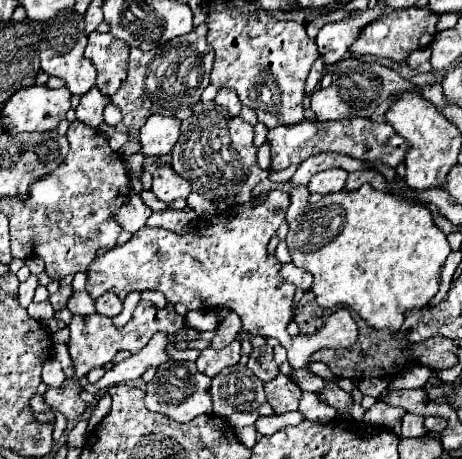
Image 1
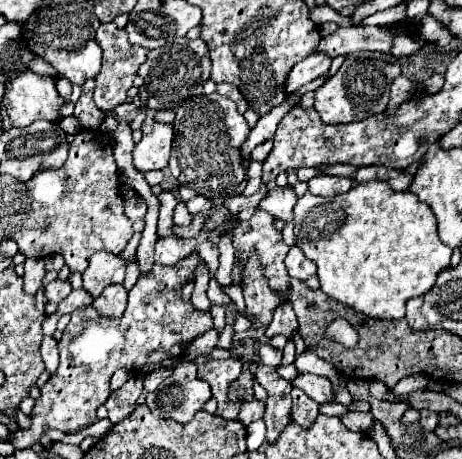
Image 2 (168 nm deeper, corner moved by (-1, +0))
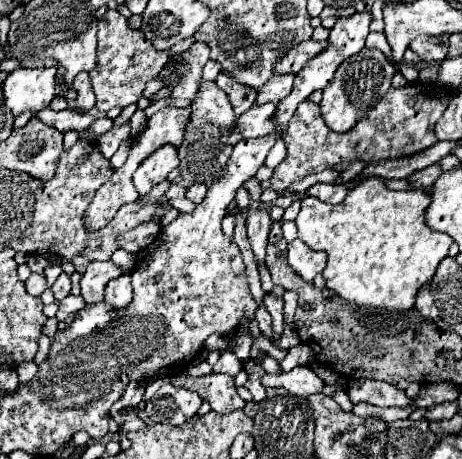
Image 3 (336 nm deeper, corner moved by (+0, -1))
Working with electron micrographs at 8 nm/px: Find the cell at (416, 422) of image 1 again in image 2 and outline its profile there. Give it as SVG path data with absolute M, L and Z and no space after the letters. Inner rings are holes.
M429 410L419 412L419 426L425 430L435 430L437 420L439 420L439 416L435 412L429 412Z

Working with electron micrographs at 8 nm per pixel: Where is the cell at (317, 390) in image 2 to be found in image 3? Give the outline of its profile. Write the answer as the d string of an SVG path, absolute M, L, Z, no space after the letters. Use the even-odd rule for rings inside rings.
M294 367L292 371L280 371L276 375L266 373L262 377L264 387L284 387L288 393L298 397L308 397L314 393L322 393L324 383L316 377L310 367Z

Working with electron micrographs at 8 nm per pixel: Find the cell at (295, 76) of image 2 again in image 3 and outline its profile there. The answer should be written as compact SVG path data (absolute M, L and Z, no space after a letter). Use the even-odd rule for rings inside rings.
M274 75L274 77L268 79L268 83L264 83L264 87L258 91L256 105L284 99L284 97L292 91L292 83L294 83L294 75Z

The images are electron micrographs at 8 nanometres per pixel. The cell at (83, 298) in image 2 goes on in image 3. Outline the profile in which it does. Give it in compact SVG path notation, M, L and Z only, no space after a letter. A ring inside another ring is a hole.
M68 295L68 297L64 297L60 303L58 303L58 313L56 313L56 319L58 321L64 321L68 315L72 315L72 313L78 313L82 307L84 307L86 303L84 303L84 299L82 297L74 297L74 295Z

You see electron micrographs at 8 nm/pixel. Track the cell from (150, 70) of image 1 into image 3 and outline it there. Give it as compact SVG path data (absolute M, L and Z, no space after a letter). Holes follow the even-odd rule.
M192 43L192 47L178 59L170 61L160 77L164 77L166 85L172 85L172 99L192 99L198 91L198 83L202 77L202 67L210 59L210 47L206 43Z

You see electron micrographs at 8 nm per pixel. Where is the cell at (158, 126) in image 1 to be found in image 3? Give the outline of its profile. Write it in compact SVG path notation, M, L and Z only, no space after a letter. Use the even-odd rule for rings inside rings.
M172 145L160 147L156 153L144 159L134 173L134 185L138 193L146 195L154 185L162 183L168 177L168 173L178 167L178 163L178 153Z

